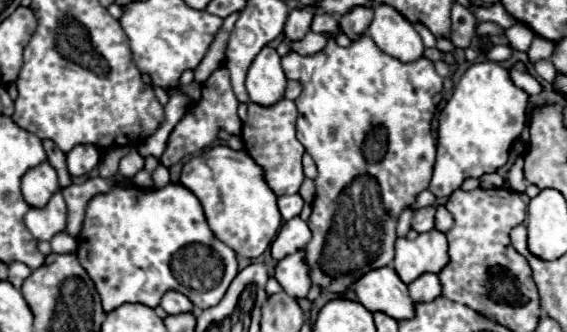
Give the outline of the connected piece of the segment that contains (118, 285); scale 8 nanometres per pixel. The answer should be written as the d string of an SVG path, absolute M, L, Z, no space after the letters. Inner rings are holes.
M171 183L163 189L151 189L151 191L145 191L139 187L129 187L129 189L113 187L109 193L95 195L87 205L83 229L77 239L77 257L79 257L81 267L89 273L91 281L95 283L95 287L101 295L105 313L117 309L123 303L141 303L141 305L155 309L167 291L179 291L179 293L187 295L195 307L207 309L211 305L217 305L223 299L223 293L227 291L229 283L233 281L235 273L239 271L235 251L231 247L227 247L225 243L221 243L211 233L199 199L191 191L183 189L183 185L171 185ZM191 243L207 245L209 249L217 251L219 257L213 257L213 267L201 269L201 283L189 283L189 287L185 287L173 275L171 257L181 247L191 245Z

